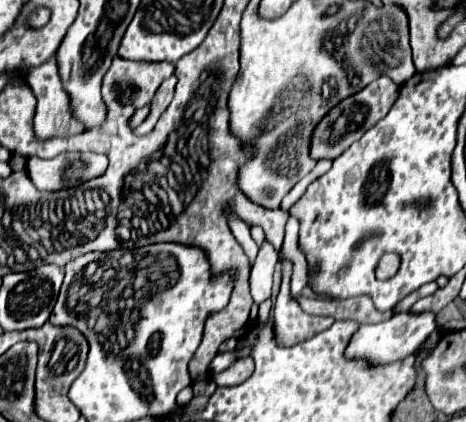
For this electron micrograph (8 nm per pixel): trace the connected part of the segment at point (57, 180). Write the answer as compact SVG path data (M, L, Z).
M94 152L84 154L58 154L52 160L28 158L28 176L32 184L42 192L56 192L62 188L72 188L92 178L98 178L108 168L108 158Z

